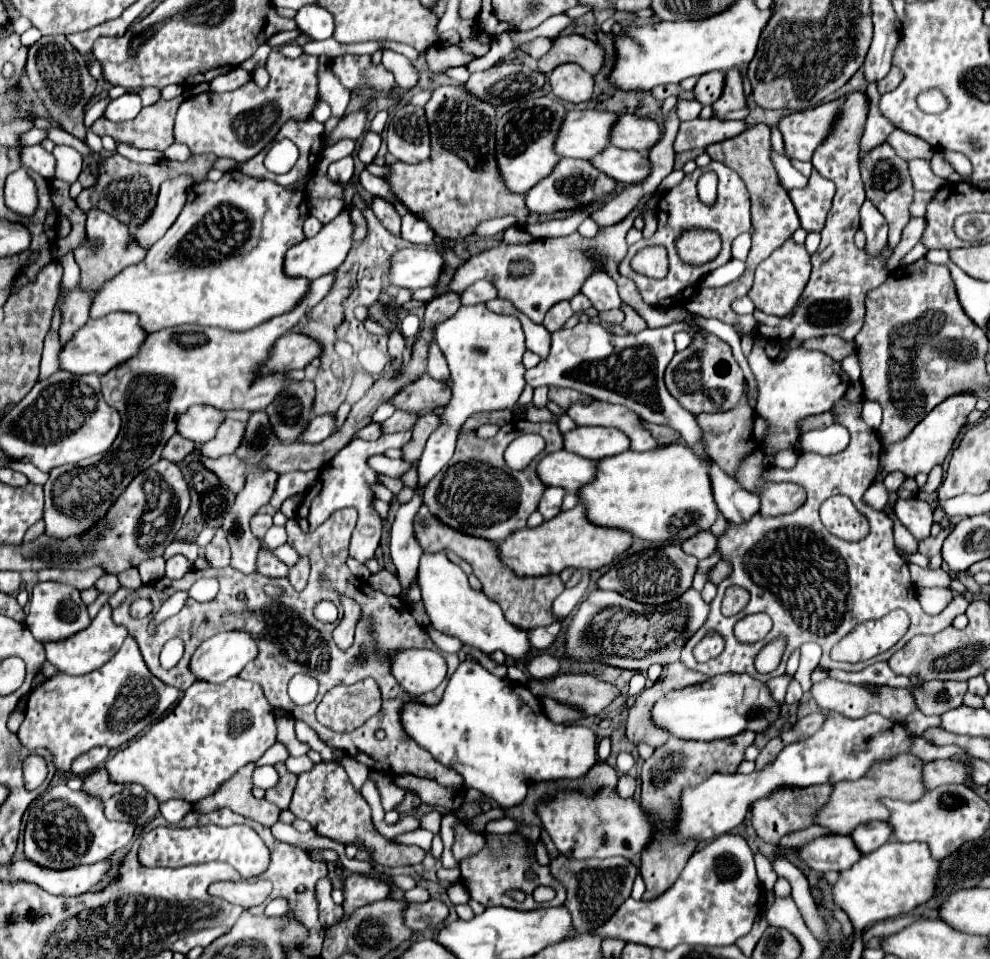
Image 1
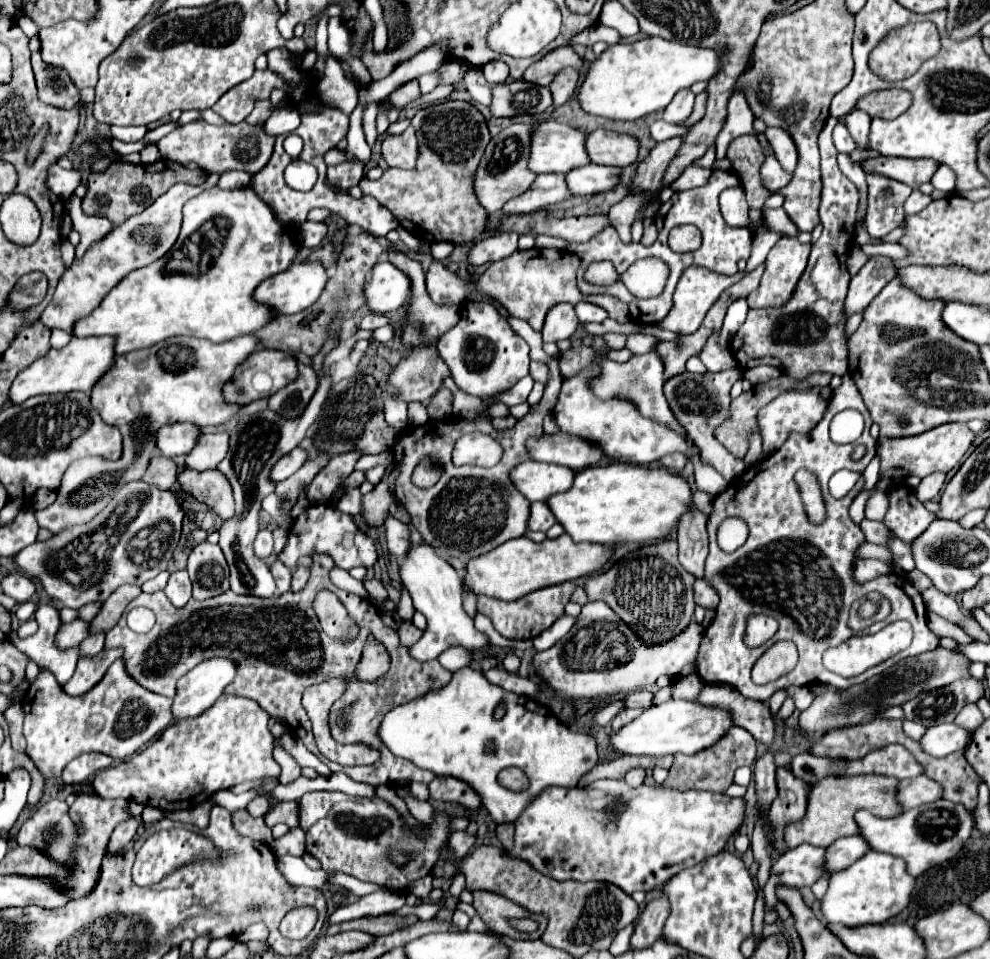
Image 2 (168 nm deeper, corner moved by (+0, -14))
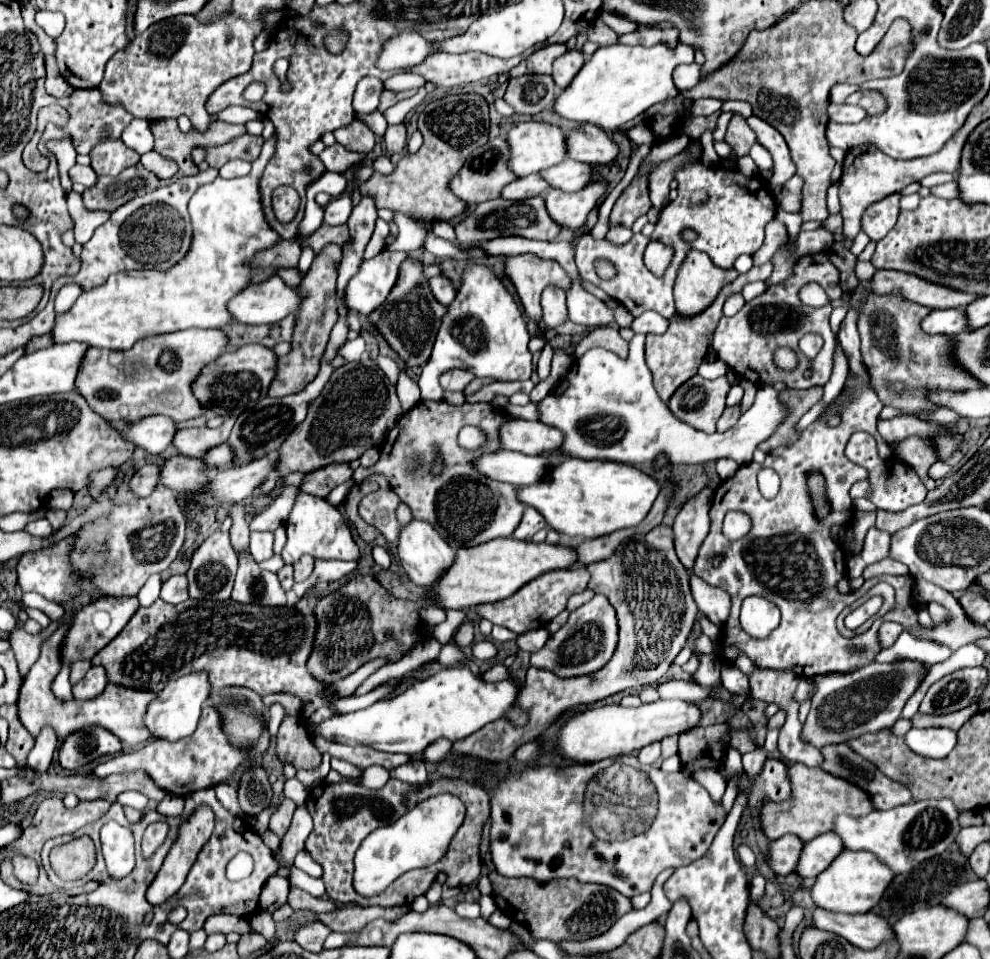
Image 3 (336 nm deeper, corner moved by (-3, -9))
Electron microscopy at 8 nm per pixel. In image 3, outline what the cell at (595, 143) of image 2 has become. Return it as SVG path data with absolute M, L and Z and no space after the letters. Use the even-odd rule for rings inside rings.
M581 125L567 133L567 157L587 165L611 163L619 153L617 143L595 125Z

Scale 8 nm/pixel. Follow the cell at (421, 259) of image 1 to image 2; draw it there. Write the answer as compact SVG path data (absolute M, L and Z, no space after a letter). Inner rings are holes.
M380 260L372 268L372 280L364 288L368 308L376 314L398 310L410 300L410 278L388 260Z

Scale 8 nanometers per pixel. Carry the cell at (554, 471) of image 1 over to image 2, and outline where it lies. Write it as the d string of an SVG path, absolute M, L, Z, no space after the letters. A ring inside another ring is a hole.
M532 460L512 470L512 482L530 502L546 502L552 494L570 490L574 472L566 466Z

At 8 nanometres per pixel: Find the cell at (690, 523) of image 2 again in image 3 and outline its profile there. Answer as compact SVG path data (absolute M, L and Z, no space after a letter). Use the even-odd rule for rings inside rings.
M707 487L701 493L697 493L695 497L691 497L679 511L675 525L673 525L677 557L689 571L695 563L701 541L709 533L711 497L713 497L713 491Z

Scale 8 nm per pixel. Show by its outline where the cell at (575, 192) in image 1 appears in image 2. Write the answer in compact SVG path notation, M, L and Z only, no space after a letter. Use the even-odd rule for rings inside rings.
M540 174L528 194L512 198L504 204L506 214L534 214L536 210L548 210L572 198L564 174Z

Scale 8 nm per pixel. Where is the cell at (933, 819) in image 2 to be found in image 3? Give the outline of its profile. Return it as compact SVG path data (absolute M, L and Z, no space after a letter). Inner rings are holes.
M947 799L907 803L889 811L871 811L865 817L837 815L833 833L841 837L843 847L851 851L869 851L893 873L907 873L927 857L943 853L959 833L959 811Z

